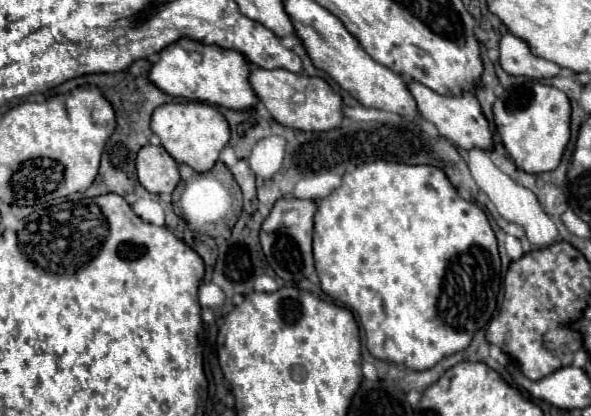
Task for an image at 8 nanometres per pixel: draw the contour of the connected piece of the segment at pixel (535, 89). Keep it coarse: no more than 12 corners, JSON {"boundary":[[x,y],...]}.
{"boundary":[[528,81],[492,111],[518,169],[558,167],[570,139],[570,101]]}

